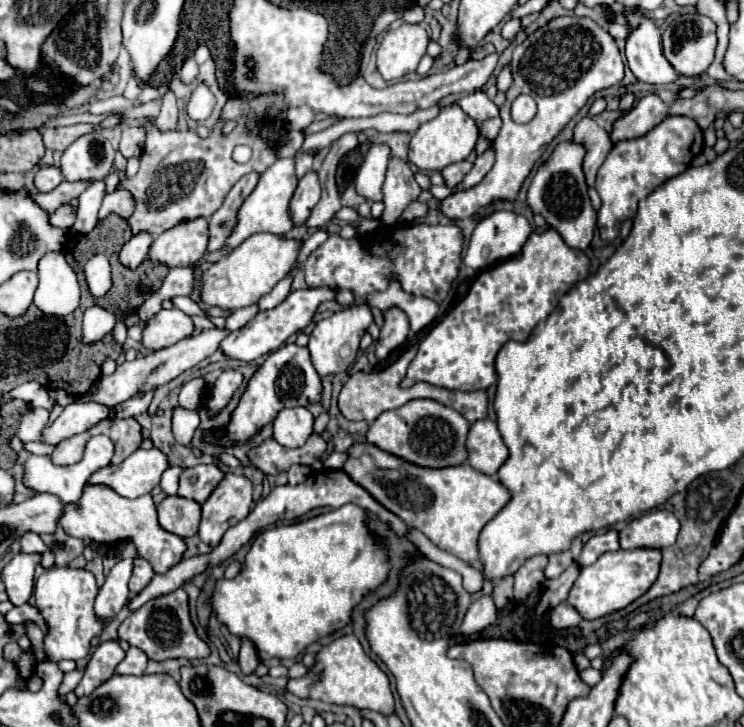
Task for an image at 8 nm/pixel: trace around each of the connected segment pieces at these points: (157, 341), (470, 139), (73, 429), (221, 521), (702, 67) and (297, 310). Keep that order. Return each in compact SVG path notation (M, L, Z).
M160 310L142 326L142 346L148 350L162 350L166 346L176 344L178 340L190 336L194 332L194 324L190 316L182 310Z
M458 104L442 106L436 118L432 118L432 120L426 122L426 124L422 124L422 126L412 134L408 158L410 158L410 162L412 162L414 166L418 166L418 168L424 170L424 172L430 172L430 170L438 170L438 172L440 172L440 170L446 168L448 164L466 160L468 154L474 150L476 140L478 140L478 124L476 124L468 114L464 114Z
M72 402L52 424L48 424L42 430L42 444L58 444L64 438L70 438L92 428L104 418L108 418L108 410L104 404Z
M224 474L212 496L202 504L198 536L210 546L218 546L224 532L244 520L252 506L252 482L246 476Z
M682 14L670 20L666 30L662 32L662 48L666 60L672 64L672 68L680 76L700 76L708 70L708 66L714 60L714 48L716 48L716 24L700 14Z
M332 288L294 290L294 292L288 294L288 298L282 304L278 304L272 310L258 312L244 328L234 330L230 336L226 336L220 344L220 348L228 358L240 360L240 362L252 362L252 360L256 360L264 354L270 354L270 352L278 350L280 344L284 344L288 336L292 336L294 332L304 330L312 322L312 316L316 314L318 304L324 302L324 300L334 300L334 290Z

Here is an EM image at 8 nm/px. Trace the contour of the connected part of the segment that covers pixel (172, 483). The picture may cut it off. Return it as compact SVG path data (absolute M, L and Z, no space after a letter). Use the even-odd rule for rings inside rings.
M168 468L164 474L162 474L162 482L160 482L160 488L164 490L166 496L174 496L176 490L178 490L178 476L180 476L182 468Z

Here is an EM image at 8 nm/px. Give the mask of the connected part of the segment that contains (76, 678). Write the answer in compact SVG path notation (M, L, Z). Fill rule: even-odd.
M74 670L74 672L64 674L64 680L62 680L60 688L58 688L58 694L60 694L60 696L66 696L70 690L76 688L76 684L80 682L80 678L82 678L82 670Z

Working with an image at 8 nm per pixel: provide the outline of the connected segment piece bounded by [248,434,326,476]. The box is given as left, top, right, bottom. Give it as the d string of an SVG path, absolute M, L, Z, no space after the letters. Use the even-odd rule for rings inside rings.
M312 434L304 446L300 448L286 448L278 444L274 438L264 440L256 448L250 448L248 460L266 476L268 474L280 474L286 472L292 464L306 464L310 466L316 458L322 458L326 452L326 442L318 436Z

